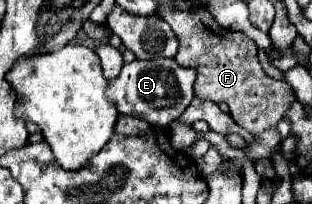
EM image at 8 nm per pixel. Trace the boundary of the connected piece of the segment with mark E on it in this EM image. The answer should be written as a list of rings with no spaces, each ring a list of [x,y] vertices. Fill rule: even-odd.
[[[175,59],[133,61],[123,65],[119,77],[109,81],[107,99],[115,103],[117,111],[123,115],[139,117],[155,127],[167,127],[167,123],[181,117],[187,105],[191,103],[195,75],[195,69],[181,67],[179,63],[175,63]]]

